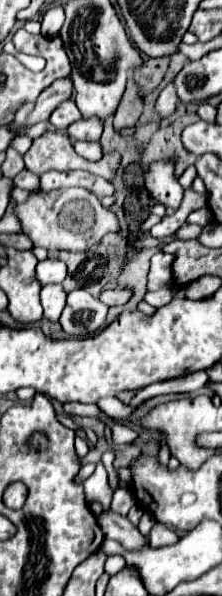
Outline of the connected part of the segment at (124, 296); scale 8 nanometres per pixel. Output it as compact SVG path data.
M110 288L100 294L100 300L106 306L124 306L132 298L132 290L128 288Z

